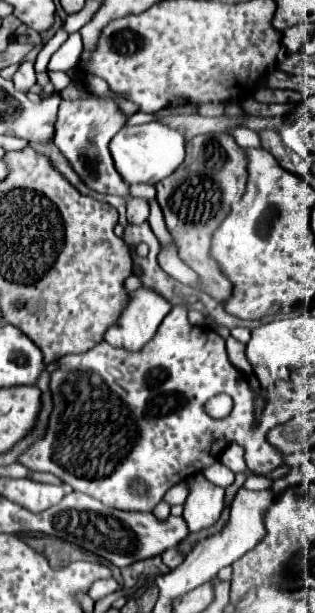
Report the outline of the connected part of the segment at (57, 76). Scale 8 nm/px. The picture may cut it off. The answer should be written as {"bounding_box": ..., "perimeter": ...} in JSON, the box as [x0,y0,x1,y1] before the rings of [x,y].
{"bounding_box":[48,71,72,91],"perimeter":[[[48,71],[48,75],[50,75],[50,81],[52,81],[52,85],[54,85],[56,91],[62,91],[72,81],[68,77],[68,73],[64,73],[64,71]]]}

